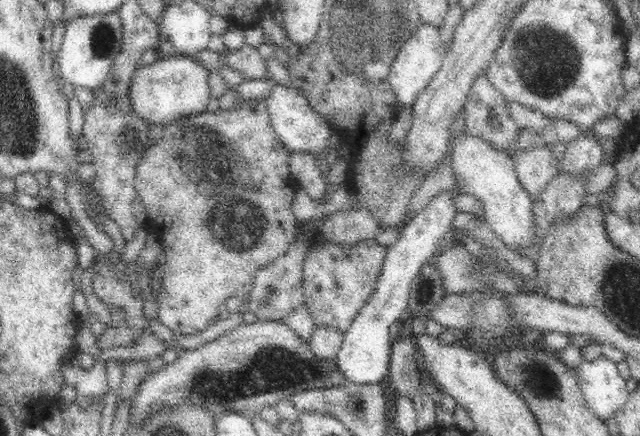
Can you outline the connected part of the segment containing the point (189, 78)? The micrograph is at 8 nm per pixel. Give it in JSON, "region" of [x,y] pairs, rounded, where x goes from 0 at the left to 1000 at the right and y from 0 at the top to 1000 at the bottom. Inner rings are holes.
{"region":[[[256,128],[238,144],[238,149],[216,154],[216,163],[209,167],[206,181],[205,222],[206,248],[209,257],[231,280],[252,287],[267,284],[292,264],[311,261],[323,255],[325,234],[333,225],[330,218],[327,186],[327,165],[319,149],[298,128]]]}

